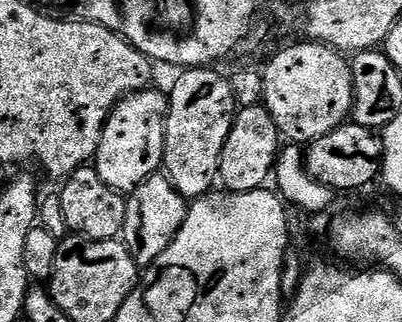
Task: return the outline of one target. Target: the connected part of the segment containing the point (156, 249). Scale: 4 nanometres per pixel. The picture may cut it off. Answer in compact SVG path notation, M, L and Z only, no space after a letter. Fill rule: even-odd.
M166 174L145 178L141 186L130 192L127 196L125 226L121 239L140 269L152 267L155 259L175 241L175 235L179 233L187 217L188 207L189 201L175 189Z

